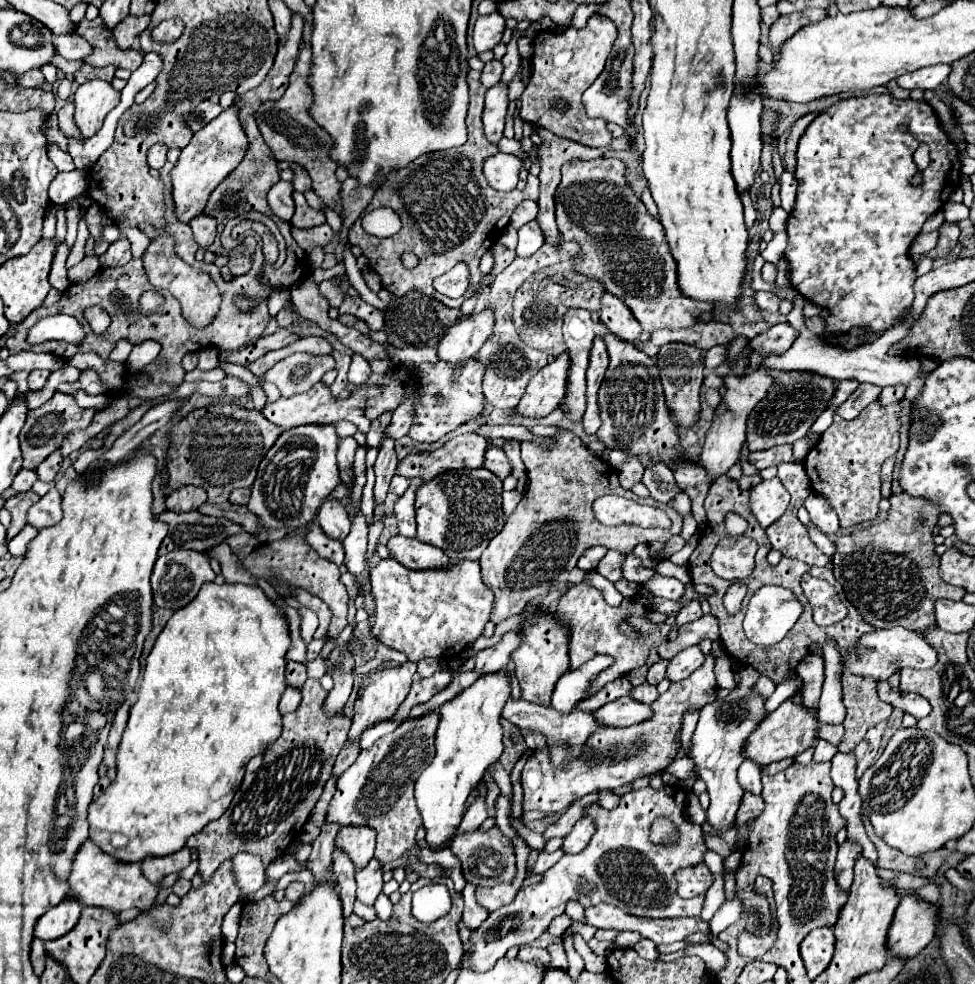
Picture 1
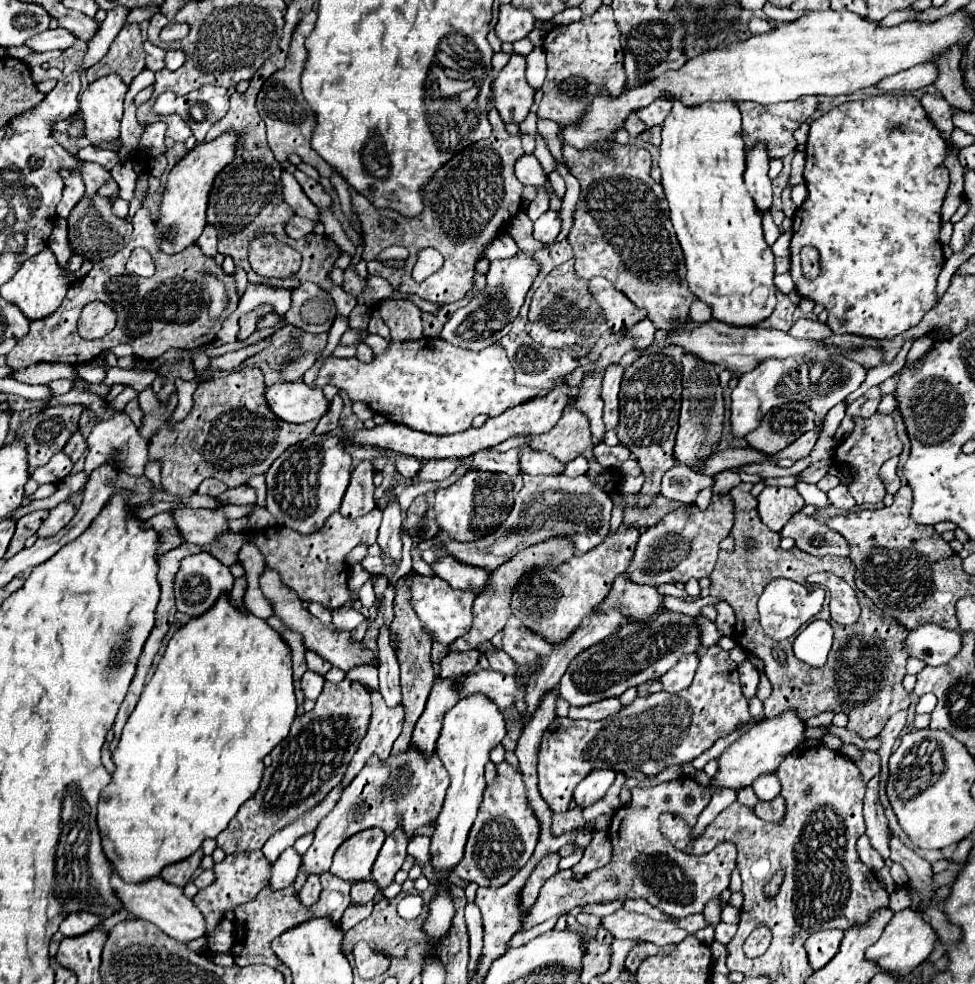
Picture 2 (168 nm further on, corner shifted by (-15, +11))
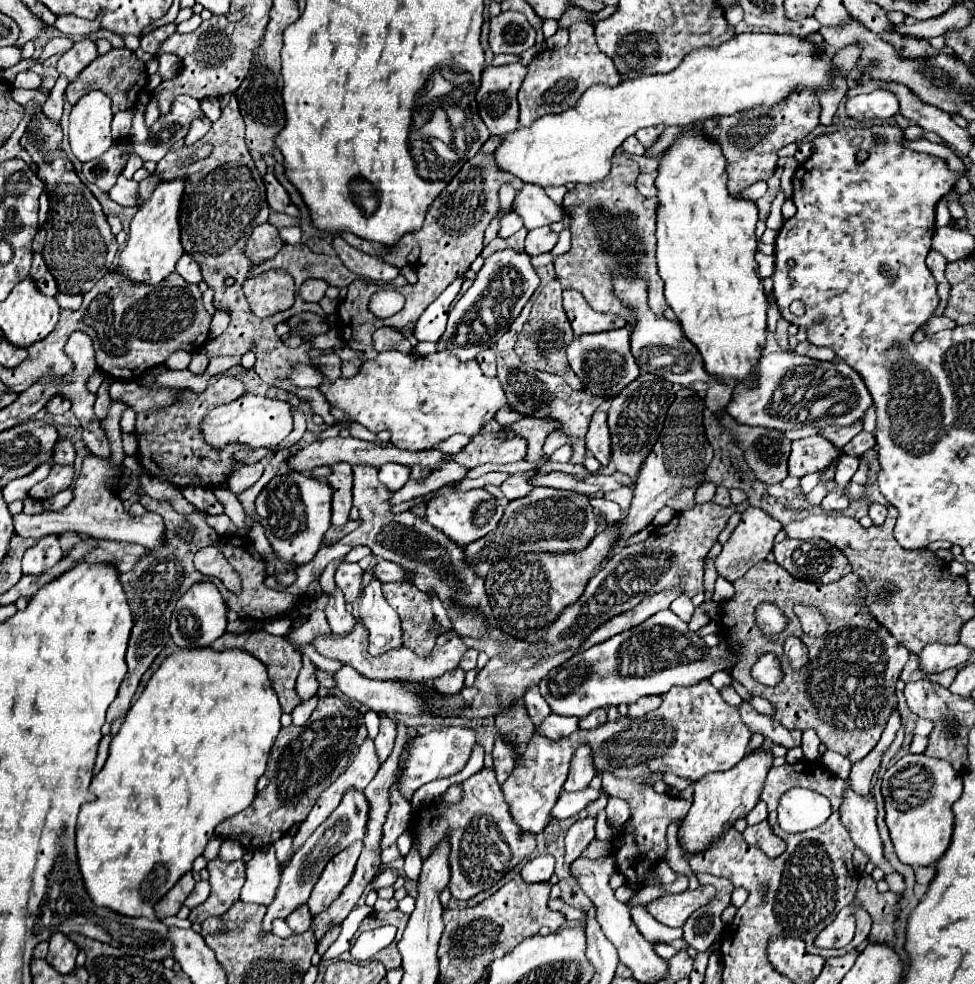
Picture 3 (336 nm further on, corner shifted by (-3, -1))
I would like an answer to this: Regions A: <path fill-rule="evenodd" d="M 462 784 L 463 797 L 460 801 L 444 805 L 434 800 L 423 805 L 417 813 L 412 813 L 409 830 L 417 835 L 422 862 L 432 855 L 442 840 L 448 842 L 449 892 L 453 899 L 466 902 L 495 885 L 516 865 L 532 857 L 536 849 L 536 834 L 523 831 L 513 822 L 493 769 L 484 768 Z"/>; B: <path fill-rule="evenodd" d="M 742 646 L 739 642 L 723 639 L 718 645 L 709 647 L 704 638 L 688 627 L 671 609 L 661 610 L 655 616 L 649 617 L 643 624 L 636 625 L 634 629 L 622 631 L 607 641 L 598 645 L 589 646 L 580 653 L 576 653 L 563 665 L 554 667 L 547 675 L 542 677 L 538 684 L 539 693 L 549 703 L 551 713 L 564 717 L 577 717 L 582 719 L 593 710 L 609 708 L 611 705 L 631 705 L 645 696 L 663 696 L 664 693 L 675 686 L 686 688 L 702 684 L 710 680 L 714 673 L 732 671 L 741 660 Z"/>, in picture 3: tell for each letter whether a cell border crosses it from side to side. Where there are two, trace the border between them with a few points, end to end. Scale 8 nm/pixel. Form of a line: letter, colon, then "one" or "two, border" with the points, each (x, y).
A: one
B: one

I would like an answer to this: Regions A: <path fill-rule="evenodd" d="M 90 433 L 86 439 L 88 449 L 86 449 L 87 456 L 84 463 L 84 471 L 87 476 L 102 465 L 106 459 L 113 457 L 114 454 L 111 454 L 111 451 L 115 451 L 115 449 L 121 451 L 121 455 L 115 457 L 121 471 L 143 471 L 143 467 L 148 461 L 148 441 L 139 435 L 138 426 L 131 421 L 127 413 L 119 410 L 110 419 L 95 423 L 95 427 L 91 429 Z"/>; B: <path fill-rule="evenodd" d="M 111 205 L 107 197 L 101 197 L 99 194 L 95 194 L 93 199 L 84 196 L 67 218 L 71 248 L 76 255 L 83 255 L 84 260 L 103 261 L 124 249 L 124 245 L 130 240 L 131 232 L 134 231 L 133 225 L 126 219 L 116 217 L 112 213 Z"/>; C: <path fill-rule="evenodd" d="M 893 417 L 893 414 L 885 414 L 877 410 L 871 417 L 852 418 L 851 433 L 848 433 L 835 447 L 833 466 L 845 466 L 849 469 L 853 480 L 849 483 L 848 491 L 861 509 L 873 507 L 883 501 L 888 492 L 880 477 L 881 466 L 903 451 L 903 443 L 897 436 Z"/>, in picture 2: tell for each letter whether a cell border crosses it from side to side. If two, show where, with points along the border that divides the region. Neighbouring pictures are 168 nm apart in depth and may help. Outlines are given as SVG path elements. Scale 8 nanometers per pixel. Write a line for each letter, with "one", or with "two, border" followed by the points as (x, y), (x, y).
A: one
B: one
C: one

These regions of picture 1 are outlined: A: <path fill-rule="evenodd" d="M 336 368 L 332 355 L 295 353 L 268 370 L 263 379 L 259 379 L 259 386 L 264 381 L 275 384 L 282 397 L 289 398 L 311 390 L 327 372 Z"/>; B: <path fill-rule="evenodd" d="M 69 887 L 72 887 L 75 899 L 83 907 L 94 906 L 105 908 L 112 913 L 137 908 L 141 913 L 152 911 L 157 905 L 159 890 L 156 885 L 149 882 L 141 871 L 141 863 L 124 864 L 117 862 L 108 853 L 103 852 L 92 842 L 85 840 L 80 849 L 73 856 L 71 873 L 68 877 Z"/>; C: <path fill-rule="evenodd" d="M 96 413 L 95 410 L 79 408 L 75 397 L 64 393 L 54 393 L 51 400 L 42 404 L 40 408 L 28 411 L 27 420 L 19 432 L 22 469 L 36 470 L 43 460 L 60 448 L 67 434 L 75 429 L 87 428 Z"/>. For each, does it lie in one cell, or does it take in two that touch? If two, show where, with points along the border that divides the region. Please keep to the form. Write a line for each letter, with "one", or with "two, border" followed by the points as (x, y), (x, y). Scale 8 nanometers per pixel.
A: one
B: one
C: one

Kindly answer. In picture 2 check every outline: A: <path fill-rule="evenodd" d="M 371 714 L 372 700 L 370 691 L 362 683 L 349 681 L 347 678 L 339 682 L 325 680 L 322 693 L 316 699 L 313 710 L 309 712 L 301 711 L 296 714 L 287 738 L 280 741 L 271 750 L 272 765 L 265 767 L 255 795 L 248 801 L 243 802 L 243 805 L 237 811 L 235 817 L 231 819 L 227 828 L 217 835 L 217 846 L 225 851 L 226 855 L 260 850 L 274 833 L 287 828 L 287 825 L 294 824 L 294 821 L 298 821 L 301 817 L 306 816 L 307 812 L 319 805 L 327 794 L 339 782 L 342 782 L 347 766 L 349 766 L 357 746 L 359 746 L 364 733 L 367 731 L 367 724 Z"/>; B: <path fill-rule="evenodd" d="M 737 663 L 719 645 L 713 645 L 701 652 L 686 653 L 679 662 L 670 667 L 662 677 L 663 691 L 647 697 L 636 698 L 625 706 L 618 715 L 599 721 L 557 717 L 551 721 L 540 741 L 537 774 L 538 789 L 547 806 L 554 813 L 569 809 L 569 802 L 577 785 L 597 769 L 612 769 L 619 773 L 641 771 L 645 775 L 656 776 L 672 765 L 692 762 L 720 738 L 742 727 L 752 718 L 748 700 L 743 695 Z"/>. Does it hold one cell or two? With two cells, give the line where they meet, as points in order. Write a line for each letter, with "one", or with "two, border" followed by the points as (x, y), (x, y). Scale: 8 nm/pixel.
A: one
B: two, border (701, 652), (699, 654), (698, 666), (691, 682), (676, 692), (663, 690)

